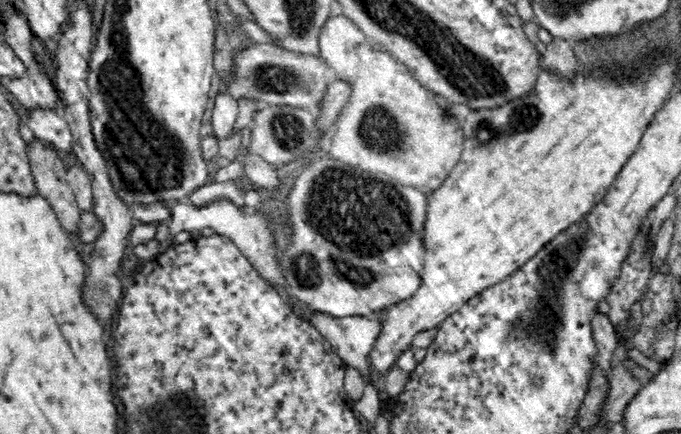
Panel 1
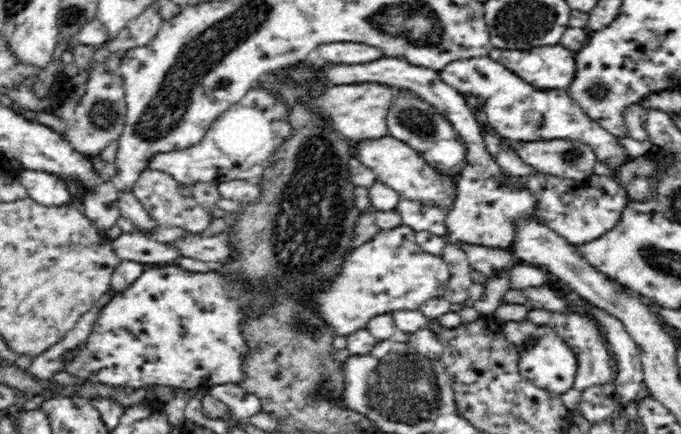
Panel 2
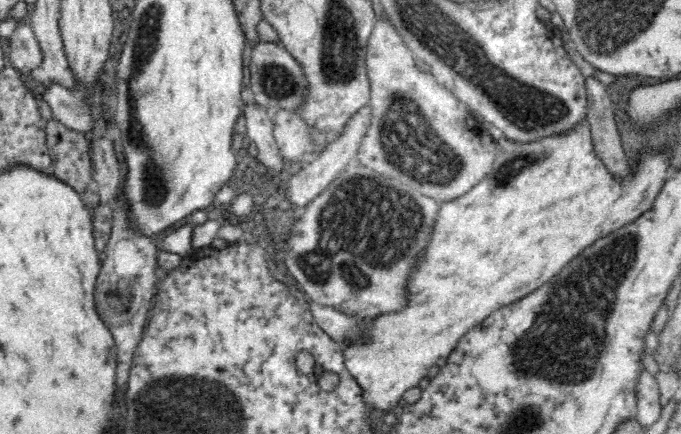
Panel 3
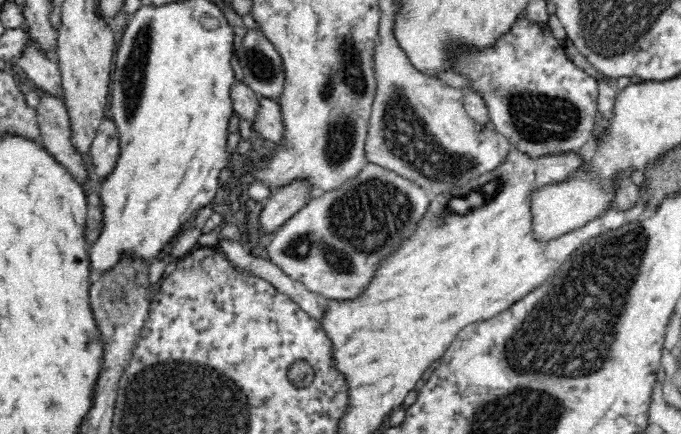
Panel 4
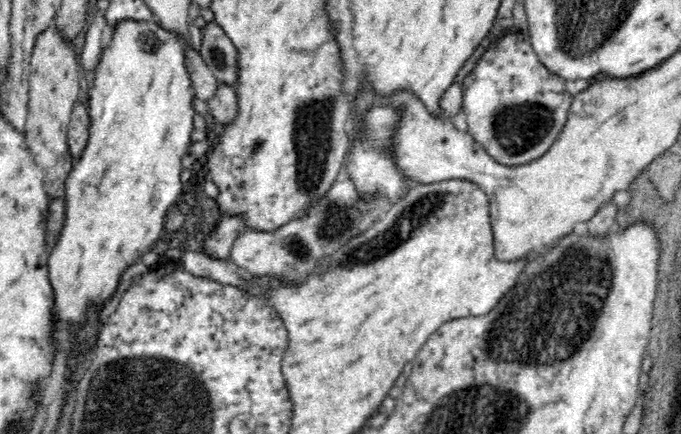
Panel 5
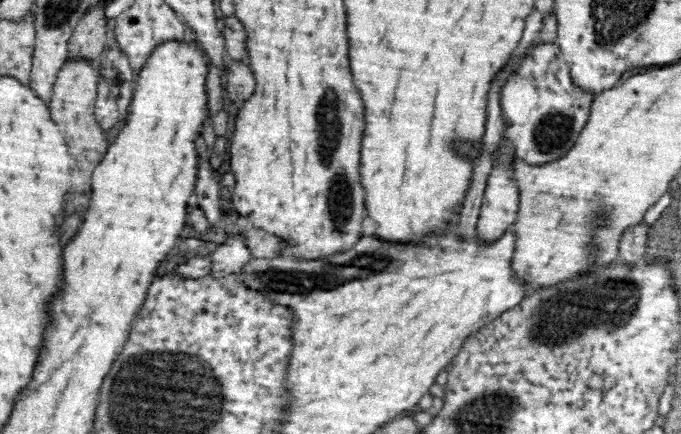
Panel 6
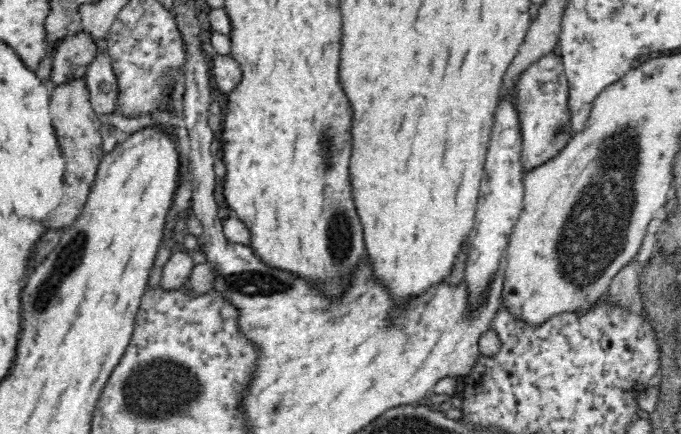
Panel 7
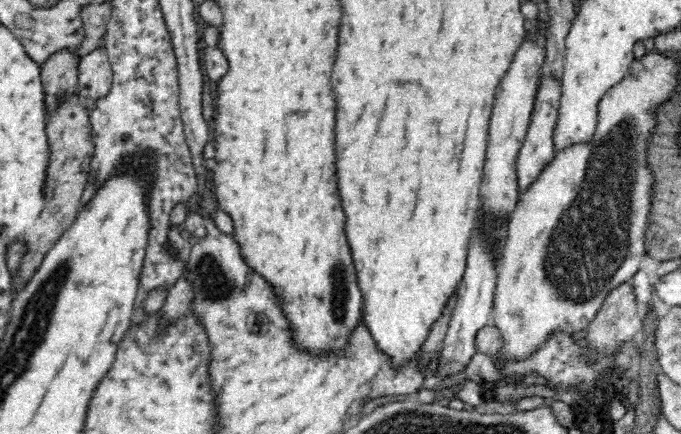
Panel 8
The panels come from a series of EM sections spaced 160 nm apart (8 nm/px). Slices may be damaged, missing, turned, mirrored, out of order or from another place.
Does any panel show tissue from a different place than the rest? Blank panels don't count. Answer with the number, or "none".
2

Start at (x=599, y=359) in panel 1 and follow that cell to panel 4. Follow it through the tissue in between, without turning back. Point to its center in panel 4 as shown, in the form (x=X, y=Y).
(x=661, y=413)

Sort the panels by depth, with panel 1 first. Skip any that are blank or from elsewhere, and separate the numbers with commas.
1, 3, 4, 5, 6, 7, 8

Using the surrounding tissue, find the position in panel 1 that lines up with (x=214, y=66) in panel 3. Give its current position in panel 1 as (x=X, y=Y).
(x=179, y=58)

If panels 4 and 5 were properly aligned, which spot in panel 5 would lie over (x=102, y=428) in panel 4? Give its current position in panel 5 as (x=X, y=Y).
(x=74, y=431)

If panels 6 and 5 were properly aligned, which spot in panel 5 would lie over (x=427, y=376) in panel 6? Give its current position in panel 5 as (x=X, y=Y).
(x=399, y=377)

